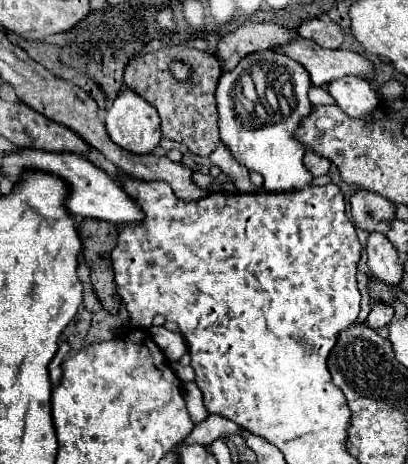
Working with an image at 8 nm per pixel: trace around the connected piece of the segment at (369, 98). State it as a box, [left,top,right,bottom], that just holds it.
[327,77,377,119]

